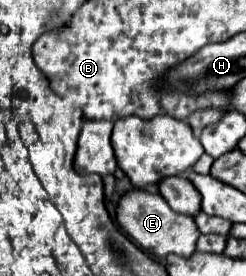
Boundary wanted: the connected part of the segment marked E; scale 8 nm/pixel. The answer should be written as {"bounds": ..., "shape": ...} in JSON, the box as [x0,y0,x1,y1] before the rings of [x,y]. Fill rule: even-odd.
{"bounds":[117,190,201,258],"shape":[[[129,190],[123,194],[117,204],[117,223],[143,252],[155,258],[165,258],[167,254],[189,258],[195,252],[195,244],[201,234],[191,216],[171,210],[159,192],[149,190]]]}

